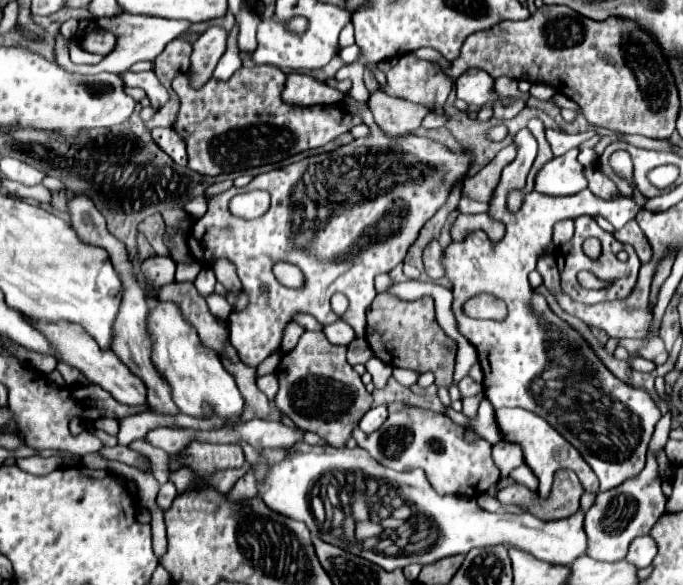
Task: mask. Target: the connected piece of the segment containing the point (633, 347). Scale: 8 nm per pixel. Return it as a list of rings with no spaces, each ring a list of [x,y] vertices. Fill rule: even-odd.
[[[621,339],[619,347],[625,347],[629,351],[629,355],[639,355],[643,359],[649,359],[657,365],[663,365],[667,361],[667,349],[663,339],[647,339],[647,341],[639,341],[639,339]]]

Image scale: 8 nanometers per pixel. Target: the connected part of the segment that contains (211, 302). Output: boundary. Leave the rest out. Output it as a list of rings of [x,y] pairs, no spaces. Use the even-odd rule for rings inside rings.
[[[213,293],[213,295],[207,297],[207,305],[209,305],[209,309],[213,311],[213,315],[215,315],[217,319],[223,319],[223,321],[227,321],[229,315],[233,313],[233,307],[229,305],[229,301],[227,301],[225,297],[217,295],[217,293]]]

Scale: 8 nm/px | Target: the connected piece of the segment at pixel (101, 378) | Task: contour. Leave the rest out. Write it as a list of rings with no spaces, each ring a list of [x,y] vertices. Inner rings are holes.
[[[33,323],[39,331],[45,331],[45,335],[49,335],[49,339],[53,339],[57,343],[57,347],[61,347],[61,361],[77,367],[83,371],[83,375],[103,387],[105,391],[109,391],[113,395],[115,401],[129,405],[129,407],[139,407],[147,403],[147,387],[145,383],[133,375],[129,371],[129,367],[125,367],[125,363],[113,353],[113,351],[101,351],[97,347],[97,343],[93,343],[93,339],[89,339],[89,335],[85,335],[85,331],[77,331],[77,327],[69,327],[69,323]]]

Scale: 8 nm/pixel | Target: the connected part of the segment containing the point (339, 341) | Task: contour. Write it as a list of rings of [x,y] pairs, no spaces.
[[[335,321],[335,323],[329,323],[323,327],[323,333],[327,335],[327,339],[335,345],[347,345],[351,343],[351,327],[343,321]]]

